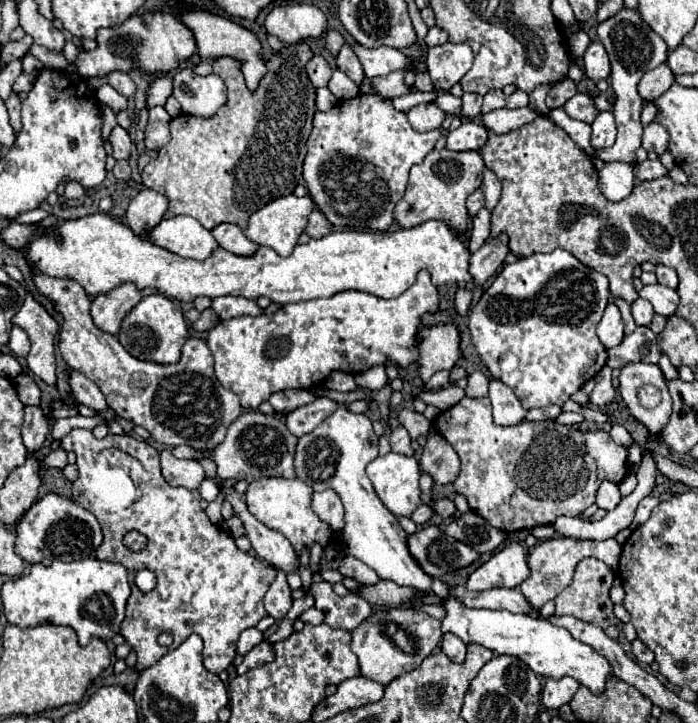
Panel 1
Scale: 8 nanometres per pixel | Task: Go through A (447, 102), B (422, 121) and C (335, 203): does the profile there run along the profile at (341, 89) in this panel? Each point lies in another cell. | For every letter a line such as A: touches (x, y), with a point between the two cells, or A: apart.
A: apart
B: apart
C: touches (349, 98)

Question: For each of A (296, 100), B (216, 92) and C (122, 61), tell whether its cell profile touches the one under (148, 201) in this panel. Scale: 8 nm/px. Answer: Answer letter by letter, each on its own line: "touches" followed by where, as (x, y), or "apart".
A: touches (160, 194)
B: apart
C: apart

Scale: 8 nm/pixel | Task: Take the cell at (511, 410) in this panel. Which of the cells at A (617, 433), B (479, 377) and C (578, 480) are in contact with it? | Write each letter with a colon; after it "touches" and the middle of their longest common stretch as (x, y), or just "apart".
A: apart
B: touches (488, 386)
C: touches (493, 418)

